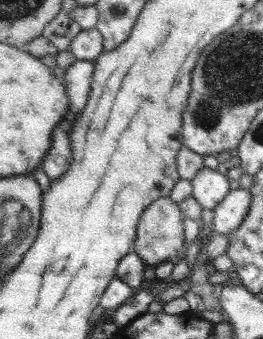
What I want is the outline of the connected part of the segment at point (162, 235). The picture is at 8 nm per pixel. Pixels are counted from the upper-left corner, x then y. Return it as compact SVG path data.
M161 197L154 200L141 215L136 227L136 240L132 252L137 254L143 264L157 266L161 263L169 263L184 249L184 215L179 209L178 203L169 197Z

